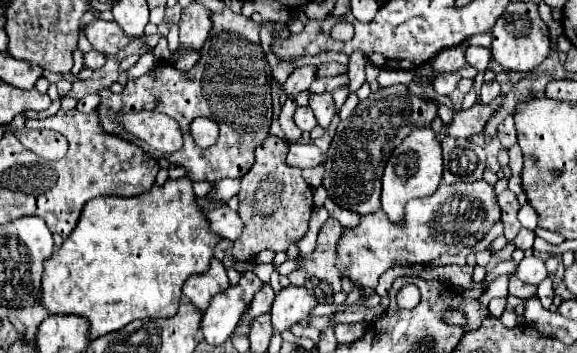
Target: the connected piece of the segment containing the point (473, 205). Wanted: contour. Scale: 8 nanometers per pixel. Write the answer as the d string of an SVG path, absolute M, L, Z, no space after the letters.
M484 179L474 181L474 183L452 183L452 185L440 185L438 191L430 197L424 199L414 199L406 205L406 225L396 227L390 225L386 213L376 211L370 215L362 215L362 221L358 227L348 229L342 233L338 247L336 247L336 269L342 275L348 275L350 281L360 283L364 287L376 287L380 275L388 269L388 267L410 267L416 263L430 263L434 259L438 259L440 255L456 255L466 247L474 247L478 241L484 239L484 235L488 233L488 229L500 221L500 205L498 205L498 197L494 193L494 185L488 185Z

